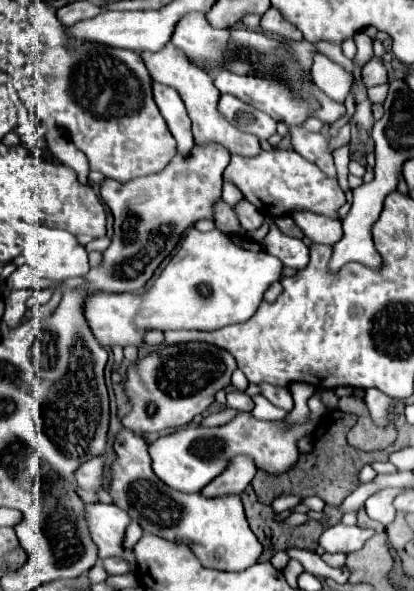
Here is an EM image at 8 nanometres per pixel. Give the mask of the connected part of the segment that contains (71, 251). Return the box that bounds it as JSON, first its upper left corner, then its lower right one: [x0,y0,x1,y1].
[22,226,90,280]

